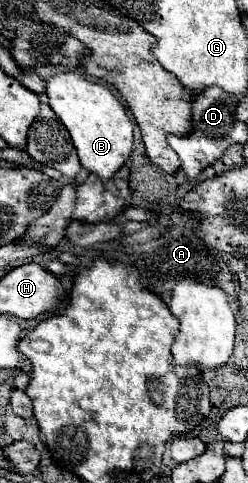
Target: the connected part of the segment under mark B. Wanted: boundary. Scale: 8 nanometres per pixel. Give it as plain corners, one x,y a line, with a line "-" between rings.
57,72
45,80
45,96
51,110
69,130
81,166
97,174
101,180
113,178
113,174
125,164
133,148
133,122
123,102
103,84
91,82
75,72

